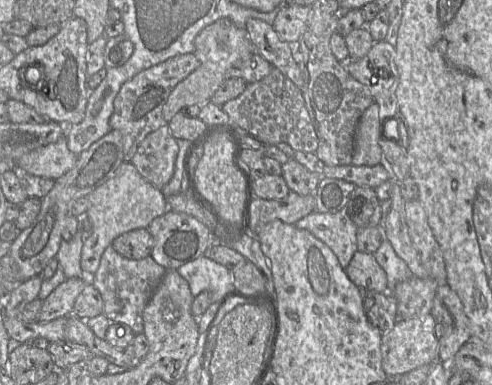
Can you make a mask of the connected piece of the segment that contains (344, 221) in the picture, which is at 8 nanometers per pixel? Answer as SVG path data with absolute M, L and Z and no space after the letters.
M347 205L336 213L314 211L294 224L312 233L337 256L343 269L349 265L357 248L358 228L347 213Z

